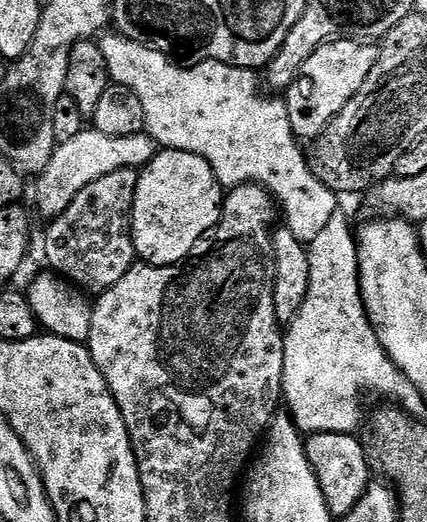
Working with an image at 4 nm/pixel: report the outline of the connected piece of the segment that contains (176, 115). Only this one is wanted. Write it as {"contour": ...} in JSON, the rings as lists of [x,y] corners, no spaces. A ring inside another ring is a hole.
{"contour":[[[109,32],[104,39],[102,38],[99,39],[98,45],[102,56],[106,56],[106,68],[108,69],[109,79],[115,85],[130,88],[130,92],[134,92],[134,96],[138,96],[138,100],[142,104],[142,112],[144,113],[144,129],[157,144],[170,150],[181,150],[182,152],[190,152],[191,154],[202,156],[202,160],[206,160],[210,164],[210,168],[214,172],[216,179],[220,181],[221,187],[231,188],[233,186],[246,186],[249,184],[264,187],[272,195],[275,205],[282,211],[283,217],[284,214],[288,217],[286,229],[294,232],[294,240],[305,244],[313,242],[322,233],[322,228],[326,228],[326,224],[330,224],[330,216],[338,213],[338,206],[336,206],[338,195],[330,188],[326,188],[326,184],[322,184],[322,180],[318,180],[318,176],[312,172],[312,167],[309,159],[306,157],[305,151],[304,154],[300,151],[302,146],[297,139],[294,128],[290,128],[290,116],[288,115],[284,98],[280,96],[269,96],[265,93],[262,89],[261,79],[260,82],[256,79],[258,77],[257,71],[243,70],[237,66],[222,64],[221,62],[197,62],[183,66],[177,64],[168,55],[157,50],[151,50],[148,46],[143,46],[137,42],[131,42],[129,38],[123,38],[121,34]]]}

